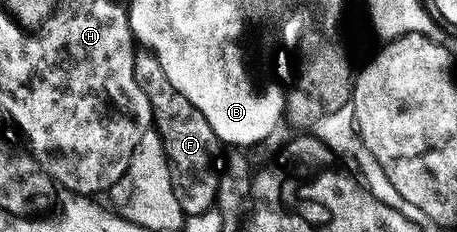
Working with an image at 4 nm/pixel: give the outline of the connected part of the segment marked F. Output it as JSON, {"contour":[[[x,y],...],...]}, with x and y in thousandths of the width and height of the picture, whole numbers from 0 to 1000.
{"contour":[[[309,207],[293,241],[295,362],[313,379],[313,414],[335,470],[335,543],[352,595],[361,668],[374,724],[374,793],[383,810],[383,862],[392,862],[398,927],[440,922],[446,905],[468,901],[475,819],[481,810],[486,754],[475,750],[475,677],[488,647],[477,612],[453,500],[427,466],[427,448],[365,345],[365,310],[348,259],[324,216]]]}

